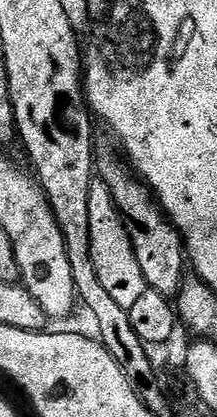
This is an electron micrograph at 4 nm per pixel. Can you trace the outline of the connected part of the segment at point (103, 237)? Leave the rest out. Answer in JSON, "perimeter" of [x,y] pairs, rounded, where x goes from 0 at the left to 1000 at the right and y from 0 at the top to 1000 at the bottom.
{"perimeter":[[[461,432],[415,441],[406,460],[406,547],[415,549],[415,583],[424,585],[424,633],[442,643],[442,662],[461,667],[461,683],[535,729],[599,743],[627,719],[682,693],[664,671],[664,652],[645,652],[645,633],[627,633],[618,597],[599,583],[590,556],[562,535],[516,465]]]}

